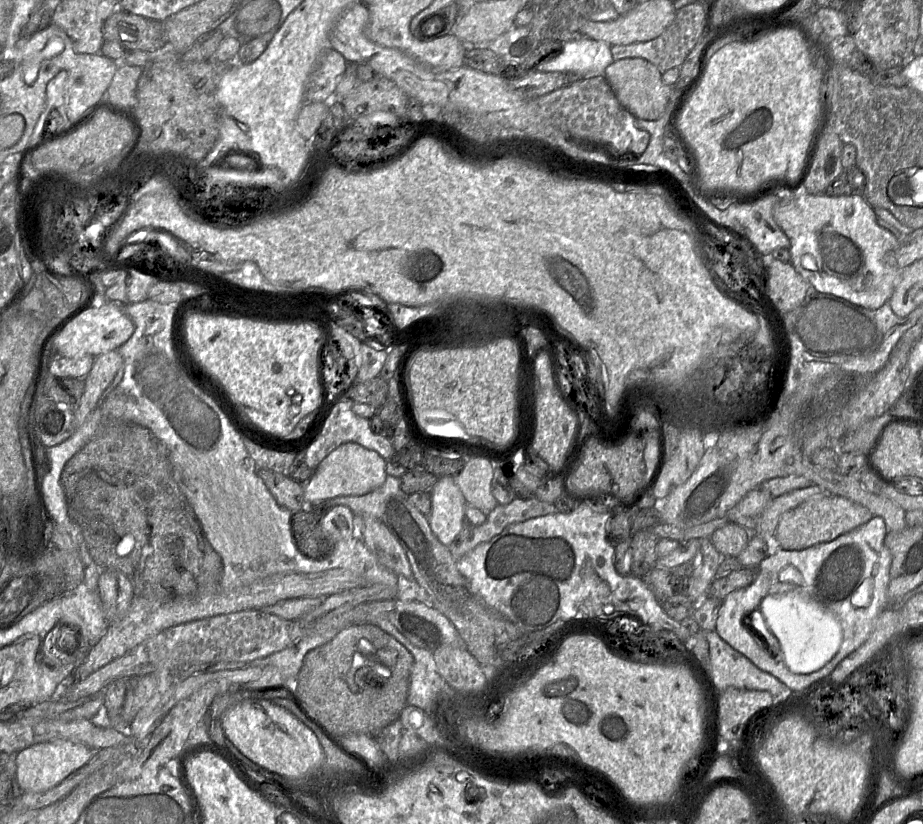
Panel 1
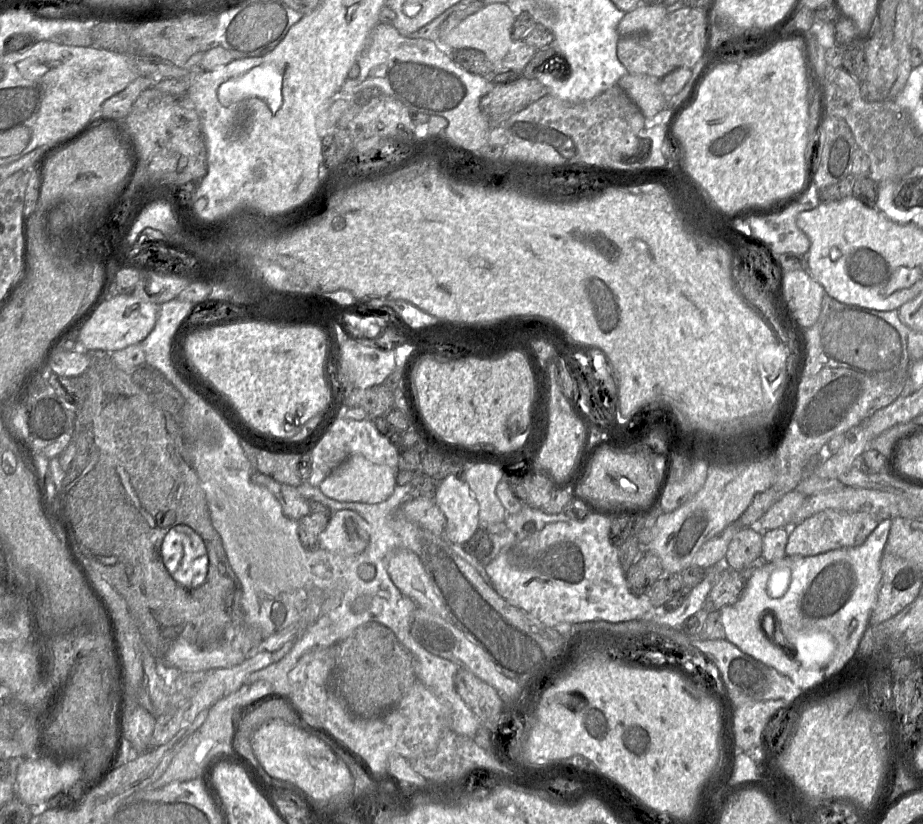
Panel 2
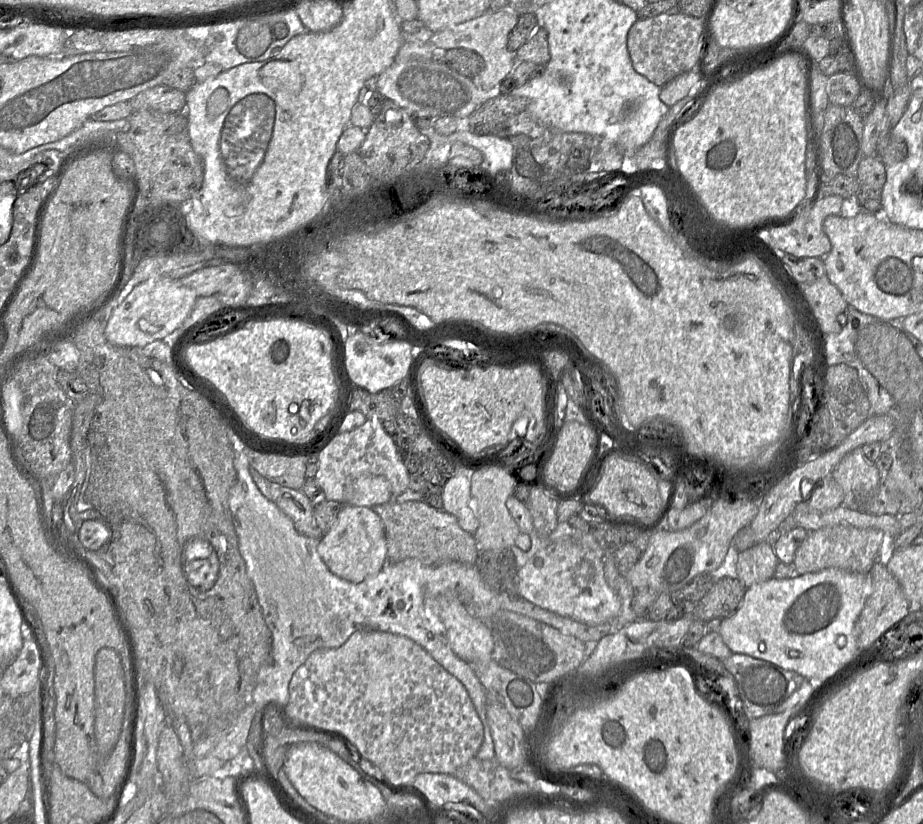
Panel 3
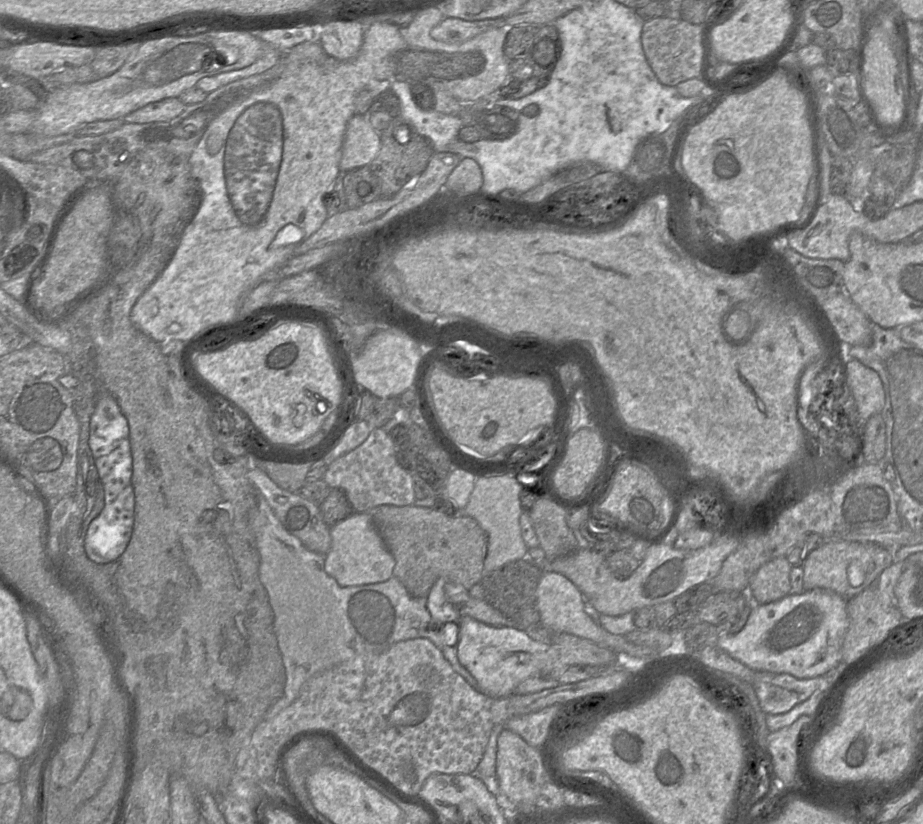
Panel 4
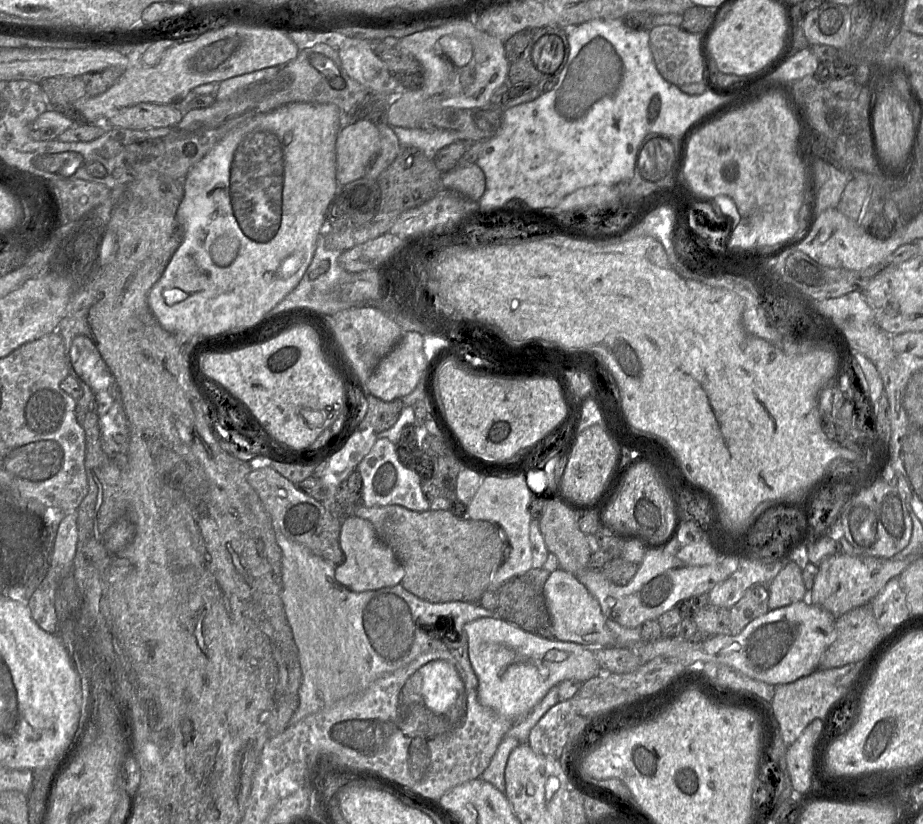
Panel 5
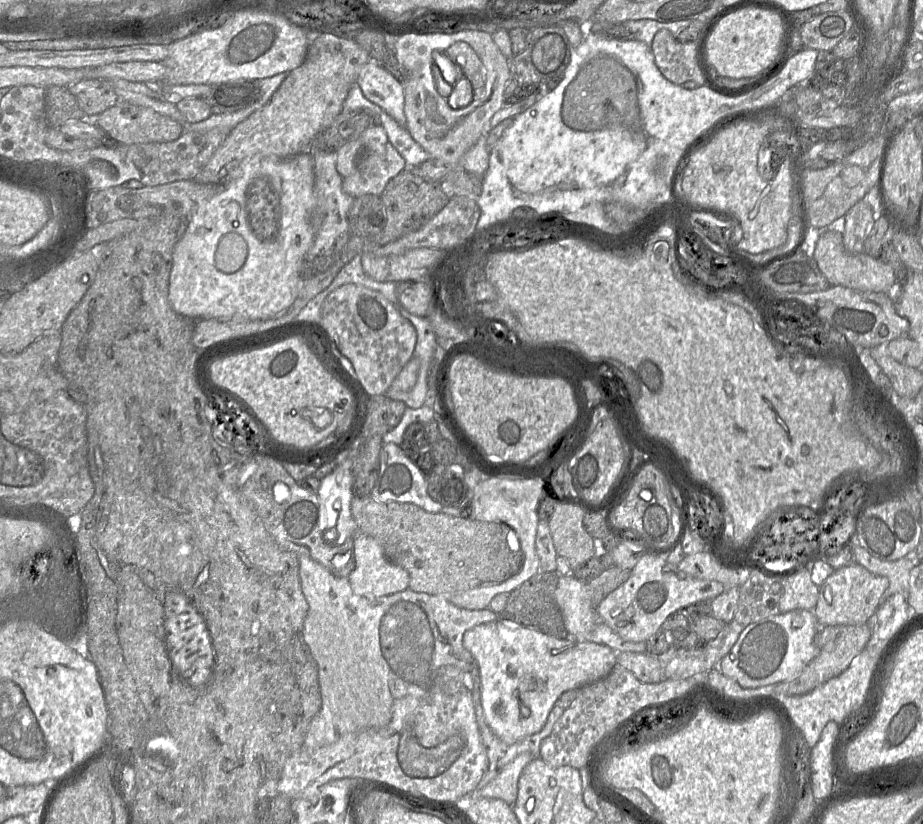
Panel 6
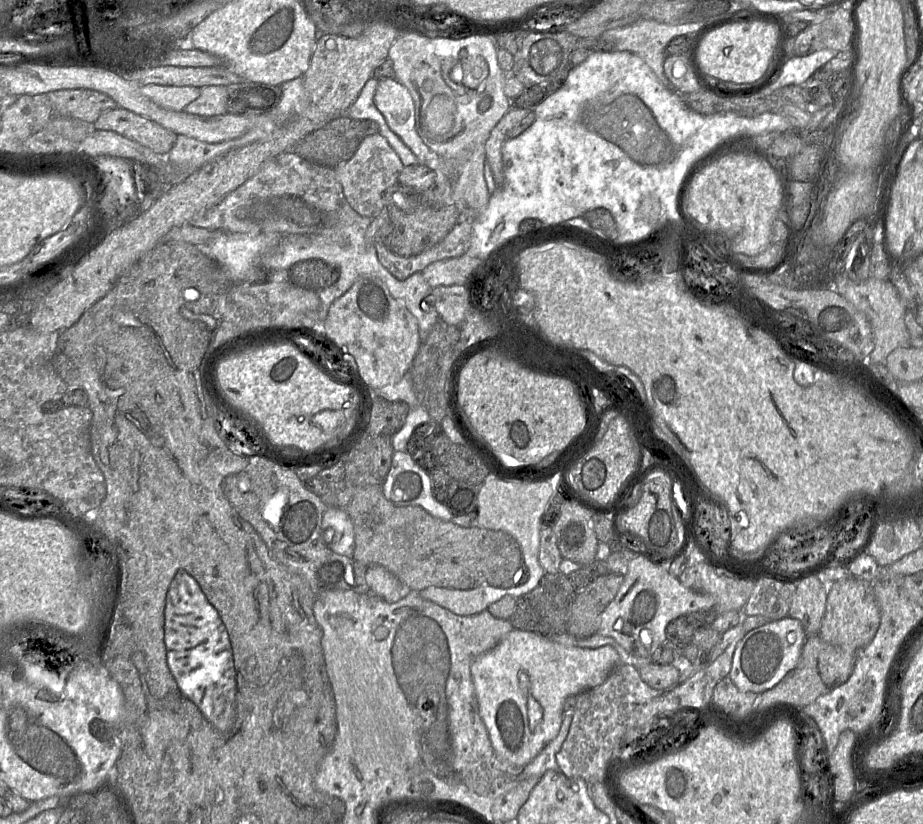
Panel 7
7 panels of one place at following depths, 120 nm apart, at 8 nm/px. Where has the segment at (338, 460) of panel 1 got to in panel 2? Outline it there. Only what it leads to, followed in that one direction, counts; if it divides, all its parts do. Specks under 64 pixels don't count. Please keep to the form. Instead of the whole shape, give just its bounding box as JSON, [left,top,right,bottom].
[319,455,396,504]

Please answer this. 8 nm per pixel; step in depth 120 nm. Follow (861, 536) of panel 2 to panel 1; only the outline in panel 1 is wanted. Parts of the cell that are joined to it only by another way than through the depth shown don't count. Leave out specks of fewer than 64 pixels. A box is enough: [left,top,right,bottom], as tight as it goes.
[775,494,873,550]

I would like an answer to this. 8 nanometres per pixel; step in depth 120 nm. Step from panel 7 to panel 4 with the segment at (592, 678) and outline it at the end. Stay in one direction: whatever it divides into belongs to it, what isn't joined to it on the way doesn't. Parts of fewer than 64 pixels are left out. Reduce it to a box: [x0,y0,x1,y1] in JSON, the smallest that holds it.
[457,616,559,698]

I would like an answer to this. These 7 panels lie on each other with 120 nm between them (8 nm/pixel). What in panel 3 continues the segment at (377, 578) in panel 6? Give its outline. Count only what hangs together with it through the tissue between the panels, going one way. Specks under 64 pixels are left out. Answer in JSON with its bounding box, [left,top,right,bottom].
[318,505,388,583]

